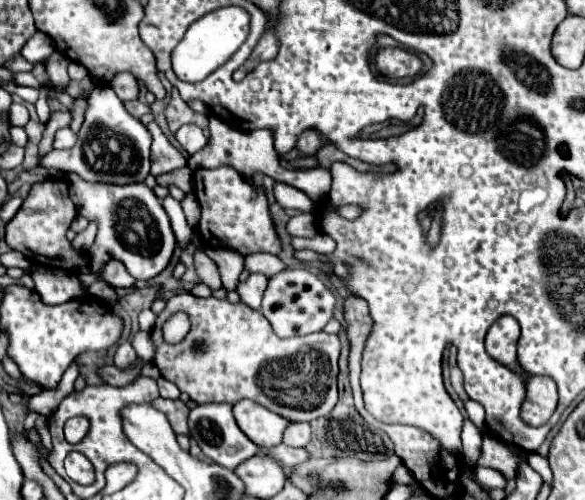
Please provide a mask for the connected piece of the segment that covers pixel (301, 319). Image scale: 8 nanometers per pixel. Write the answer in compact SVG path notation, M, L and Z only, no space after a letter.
M286 269L270 277L262 299L262 313L270 321L276 335L296 337L322 331L322 327L332 319L334 301L332 291L314 273L306 269Z

